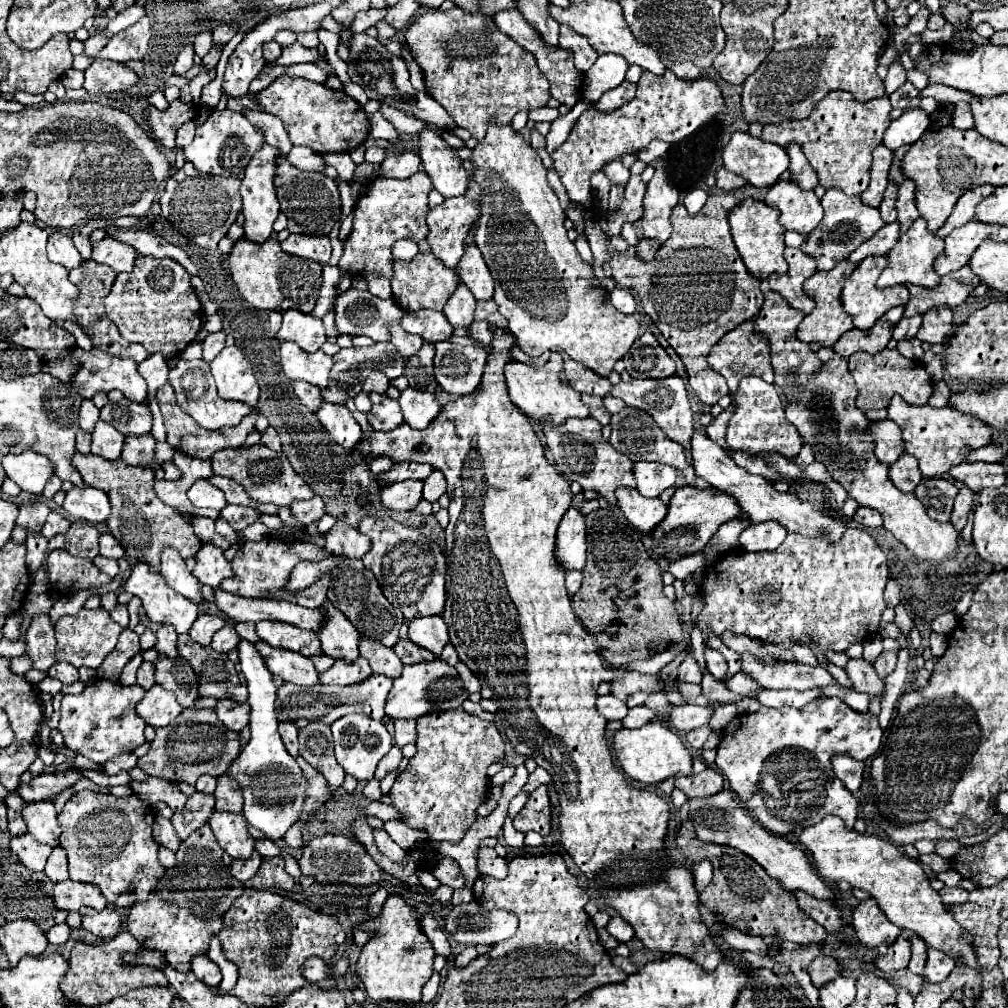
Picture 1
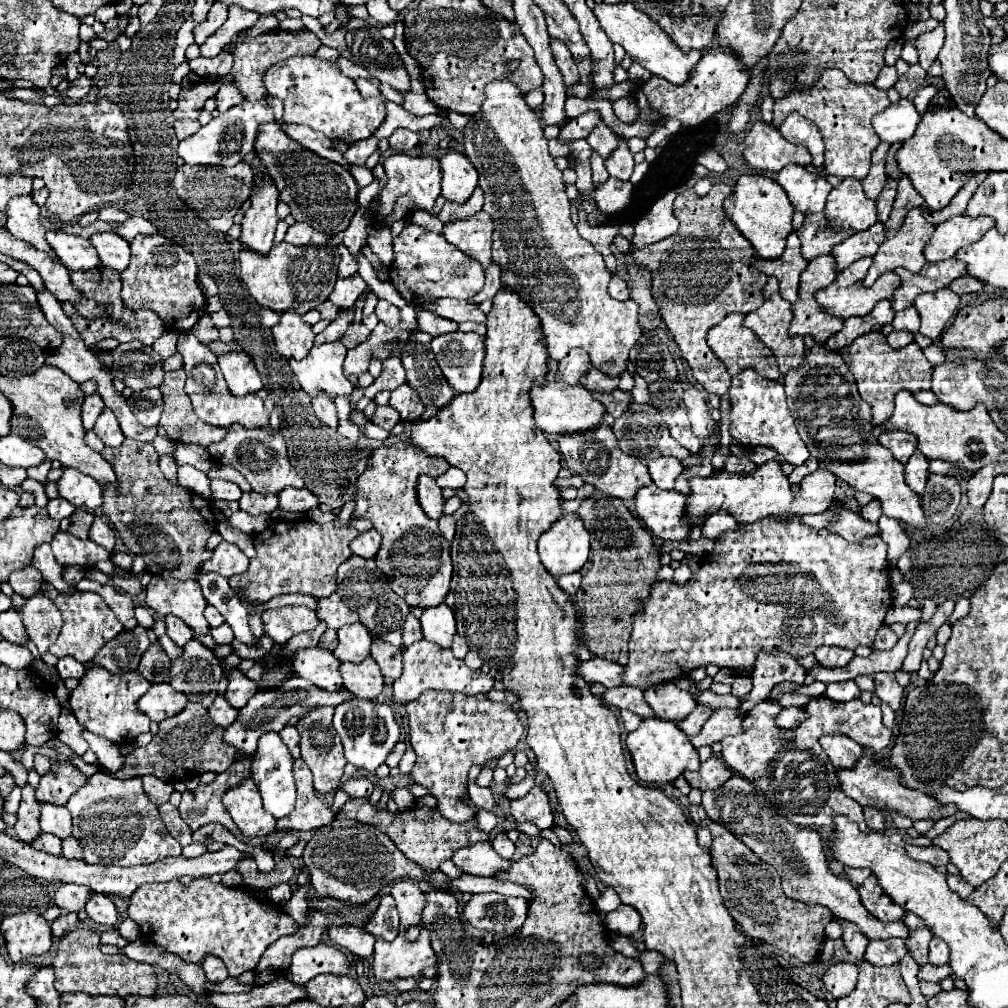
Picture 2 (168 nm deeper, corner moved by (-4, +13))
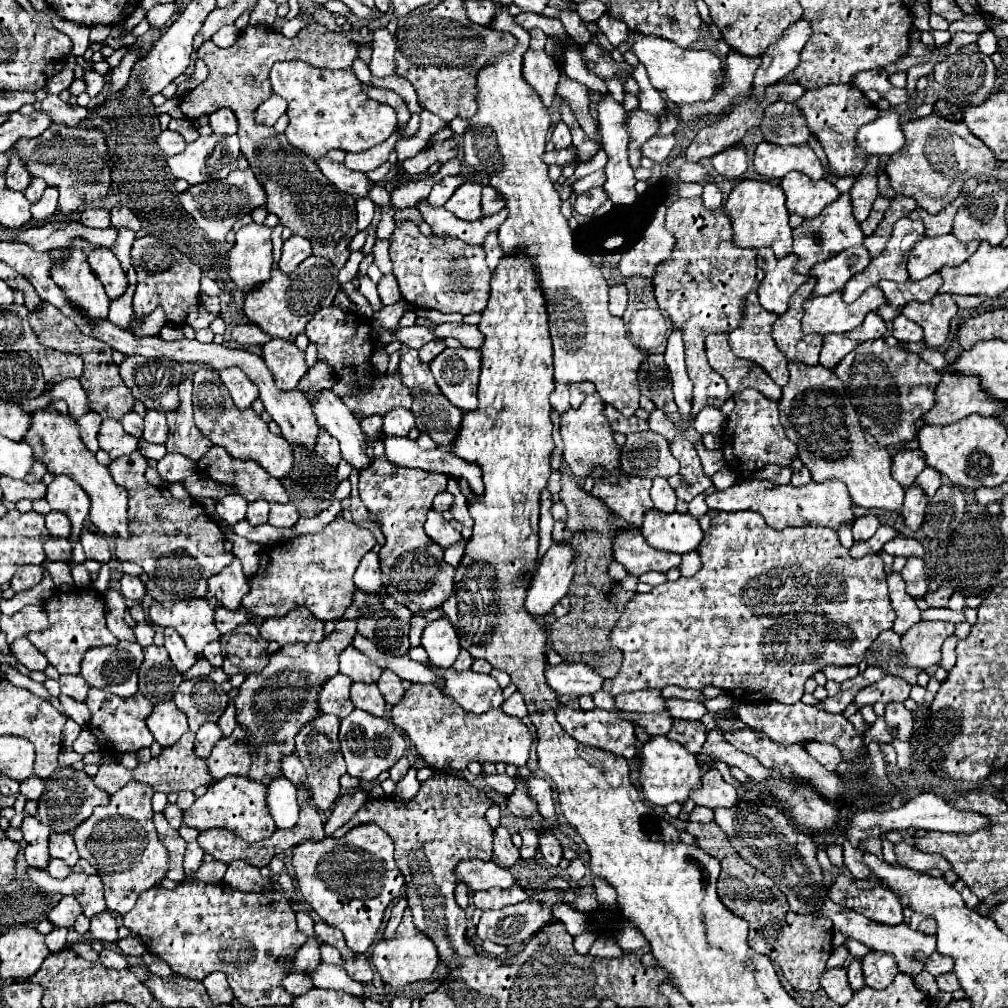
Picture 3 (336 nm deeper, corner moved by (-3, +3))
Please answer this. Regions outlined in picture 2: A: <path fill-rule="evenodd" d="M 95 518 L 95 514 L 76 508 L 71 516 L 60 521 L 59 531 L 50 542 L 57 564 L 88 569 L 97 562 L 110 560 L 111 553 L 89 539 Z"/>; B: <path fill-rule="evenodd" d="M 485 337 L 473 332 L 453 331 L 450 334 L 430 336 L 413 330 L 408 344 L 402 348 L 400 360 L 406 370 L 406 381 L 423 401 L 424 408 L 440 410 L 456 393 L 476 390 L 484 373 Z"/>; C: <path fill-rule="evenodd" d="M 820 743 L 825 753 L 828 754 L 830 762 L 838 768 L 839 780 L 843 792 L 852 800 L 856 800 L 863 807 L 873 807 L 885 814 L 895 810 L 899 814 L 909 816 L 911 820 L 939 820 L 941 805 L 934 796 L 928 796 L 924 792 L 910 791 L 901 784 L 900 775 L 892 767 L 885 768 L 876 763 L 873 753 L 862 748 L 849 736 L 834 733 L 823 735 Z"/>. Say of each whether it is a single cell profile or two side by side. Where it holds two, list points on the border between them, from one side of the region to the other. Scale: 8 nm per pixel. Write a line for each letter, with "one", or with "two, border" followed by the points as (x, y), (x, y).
A: two, border (59, 531), (66, 531), (77, 537), (88, 539)
B: two, border (432, 337), (430, 347), (434, 353), (434, 360), (446, 382), (455, 393)
C: two, border (864, 749), (854, 766), (849, 769), (838, 769)

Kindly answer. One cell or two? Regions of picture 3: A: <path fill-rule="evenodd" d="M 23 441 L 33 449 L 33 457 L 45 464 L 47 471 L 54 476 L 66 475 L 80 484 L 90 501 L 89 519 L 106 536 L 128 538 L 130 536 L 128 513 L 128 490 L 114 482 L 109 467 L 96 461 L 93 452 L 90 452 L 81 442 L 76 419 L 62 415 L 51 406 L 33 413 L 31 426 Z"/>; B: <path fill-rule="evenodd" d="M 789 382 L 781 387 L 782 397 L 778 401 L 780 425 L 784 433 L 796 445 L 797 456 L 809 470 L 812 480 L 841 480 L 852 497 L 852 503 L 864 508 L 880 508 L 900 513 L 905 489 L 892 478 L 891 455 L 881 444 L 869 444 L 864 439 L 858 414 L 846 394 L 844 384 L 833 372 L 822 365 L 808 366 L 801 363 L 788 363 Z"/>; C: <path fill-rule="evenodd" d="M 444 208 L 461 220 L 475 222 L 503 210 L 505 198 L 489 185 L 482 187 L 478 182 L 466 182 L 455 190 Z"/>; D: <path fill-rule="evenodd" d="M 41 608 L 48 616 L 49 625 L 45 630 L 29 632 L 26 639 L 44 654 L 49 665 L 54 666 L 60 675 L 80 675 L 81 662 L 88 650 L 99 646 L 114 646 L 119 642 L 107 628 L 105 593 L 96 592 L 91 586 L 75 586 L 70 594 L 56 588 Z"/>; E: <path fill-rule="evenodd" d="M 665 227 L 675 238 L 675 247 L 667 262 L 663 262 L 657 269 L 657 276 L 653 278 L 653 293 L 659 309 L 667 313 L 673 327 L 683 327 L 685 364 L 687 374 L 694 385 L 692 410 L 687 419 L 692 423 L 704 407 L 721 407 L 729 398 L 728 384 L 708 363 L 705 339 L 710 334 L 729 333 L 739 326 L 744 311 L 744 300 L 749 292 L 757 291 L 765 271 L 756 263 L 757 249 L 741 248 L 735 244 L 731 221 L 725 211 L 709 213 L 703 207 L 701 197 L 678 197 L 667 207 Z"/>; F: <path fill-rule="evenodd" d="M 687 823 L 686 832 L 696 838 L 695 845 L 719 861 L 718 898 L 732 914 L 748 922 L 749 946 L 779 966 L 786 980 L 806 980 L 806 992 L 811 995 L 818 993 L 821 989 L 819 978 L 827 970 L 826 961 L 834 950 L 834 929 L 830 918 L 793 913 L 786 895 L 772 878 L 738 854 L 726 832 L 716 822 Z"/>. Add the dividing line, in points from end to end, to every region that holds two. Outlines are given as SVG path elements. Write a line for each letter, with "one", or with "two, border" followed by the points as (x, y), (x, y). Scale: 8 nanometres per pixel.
A: one
B: one
C: two, border (483, 187), (480, 204), (485, 216)
D: one
E: one
F: one

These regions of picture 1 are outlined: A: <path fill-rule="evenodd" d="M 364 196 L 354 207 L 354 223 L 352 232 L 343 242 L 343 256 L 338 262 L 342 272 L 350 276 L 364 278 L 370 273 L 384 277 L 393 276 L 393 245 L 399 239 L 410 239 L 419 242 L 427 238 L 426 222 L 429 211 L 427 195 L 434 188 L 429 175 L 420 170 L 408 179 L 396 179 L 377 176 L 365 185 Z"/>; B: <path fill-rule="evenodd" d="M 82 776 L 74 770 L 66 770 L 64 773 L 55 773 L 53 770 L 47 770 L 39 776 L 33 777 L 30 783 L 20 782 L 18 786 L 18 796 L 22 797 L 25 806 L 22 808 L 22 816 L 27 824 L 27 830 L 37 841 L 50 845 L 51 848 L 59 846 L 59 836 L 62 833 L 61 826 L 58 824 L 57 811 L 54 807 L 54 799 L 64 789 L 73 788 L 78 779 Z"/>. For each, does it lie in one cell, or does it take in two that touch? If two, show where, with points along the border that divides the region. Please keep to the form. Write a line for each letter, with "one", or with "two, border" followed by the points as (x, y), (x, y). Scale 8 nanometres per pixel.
A: one
B: two, border (52, 800), (30, 801), (25, 805)

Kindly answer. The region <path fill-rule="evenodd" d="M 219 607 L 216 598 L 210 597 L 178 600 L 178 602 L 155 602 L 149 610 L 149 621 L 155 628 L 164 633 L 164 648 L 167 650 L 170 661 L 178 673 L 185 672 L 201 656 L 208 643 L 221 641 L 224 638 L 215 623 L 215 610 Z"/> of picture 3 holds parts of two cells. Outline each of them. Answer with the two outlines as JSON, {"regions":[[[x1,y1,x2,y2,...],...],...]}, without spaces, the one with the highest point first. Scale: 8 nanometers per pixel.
{"regions":[[[210,597,184,599,169,603,154,601,148,617,151,624,157,629,172,627,177,631,177,634,180,634,188,650,191,650,193,655,201,656,208,643,221,641,224,638,215,623,217,607,219,607,219,603,217,603,216,598,210,599]],[[172,627,162,628,164,633,164,648,167,650,170,661,176,667,178,673,185,672,197,661,197,655,185,645,184,640]]]}

